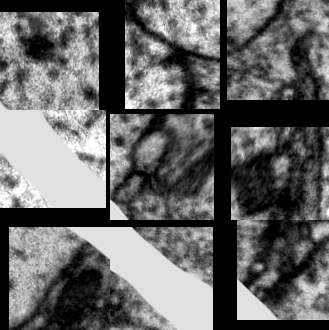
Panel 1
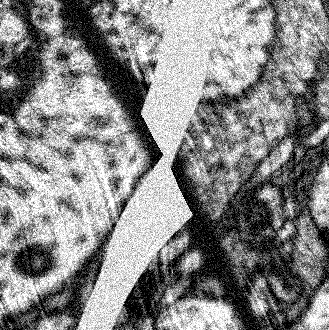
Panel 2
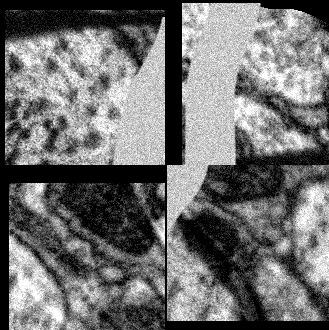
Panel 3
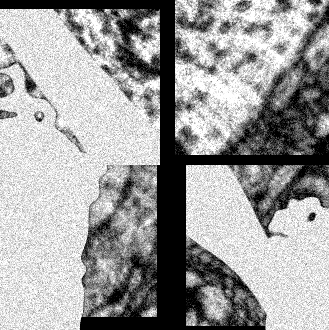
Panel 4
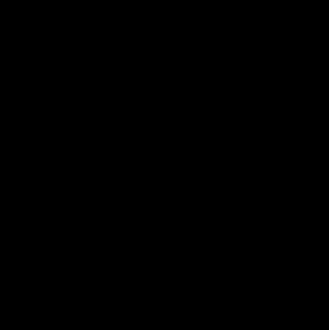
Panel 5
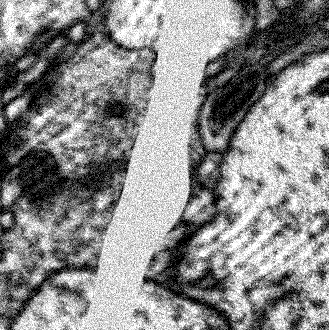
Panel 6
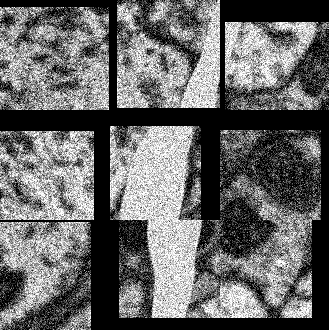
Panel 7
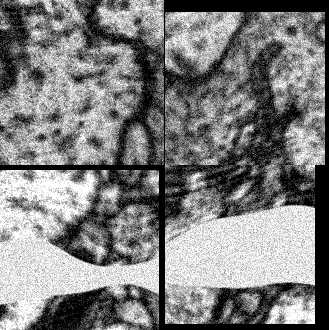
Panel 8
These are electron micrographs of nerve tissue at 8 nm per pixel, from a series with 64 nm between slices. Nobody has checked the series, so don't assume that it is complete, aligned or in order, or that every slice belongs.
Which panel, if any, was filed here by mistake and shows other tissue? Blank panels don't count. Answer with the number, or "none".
none

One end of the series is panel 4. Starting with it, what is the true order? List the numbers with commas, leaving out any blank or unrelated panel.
4, 2, 8, 1, 6, 7, 3

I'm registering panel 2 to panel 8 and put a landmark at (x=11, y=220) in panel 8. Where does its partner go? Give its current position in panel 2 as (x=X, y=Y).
(x=62, y=225)

